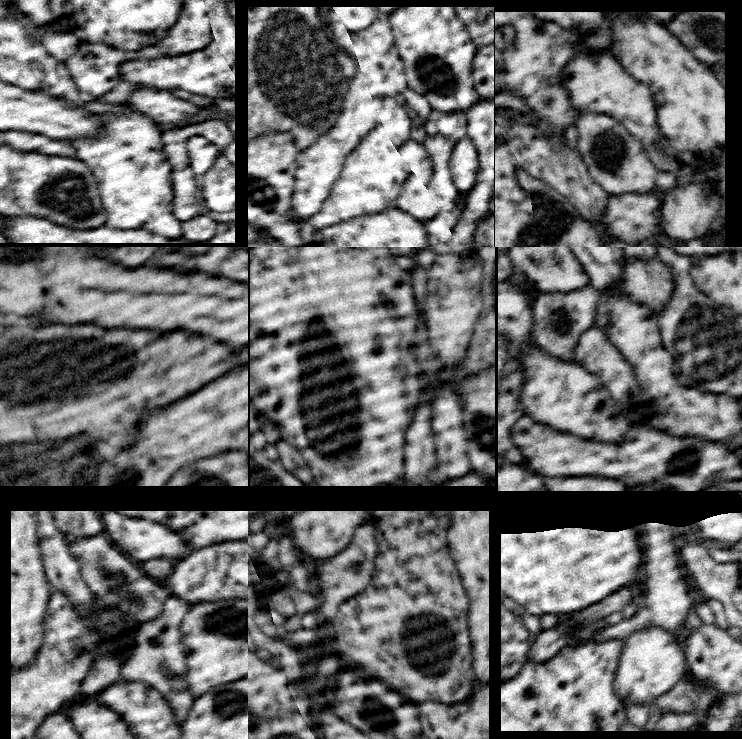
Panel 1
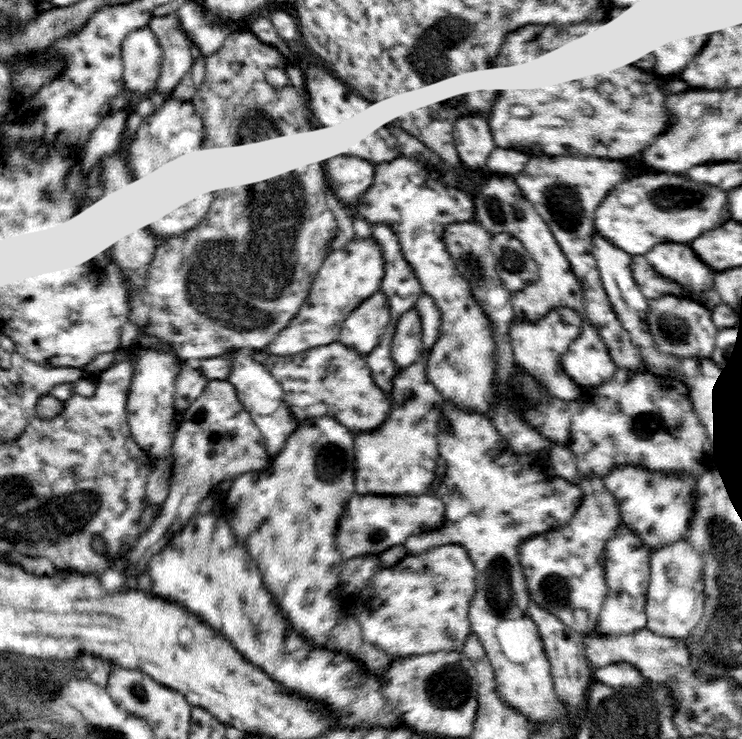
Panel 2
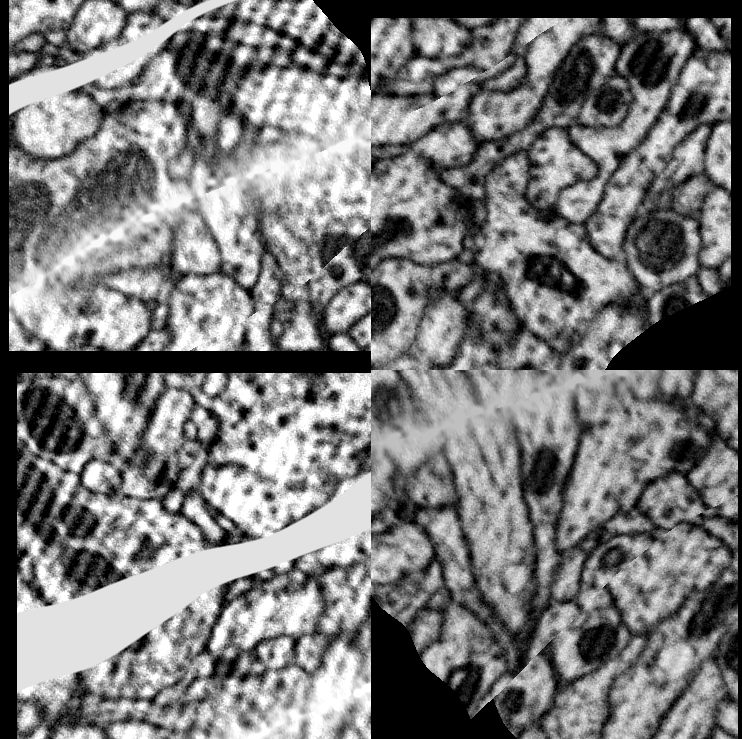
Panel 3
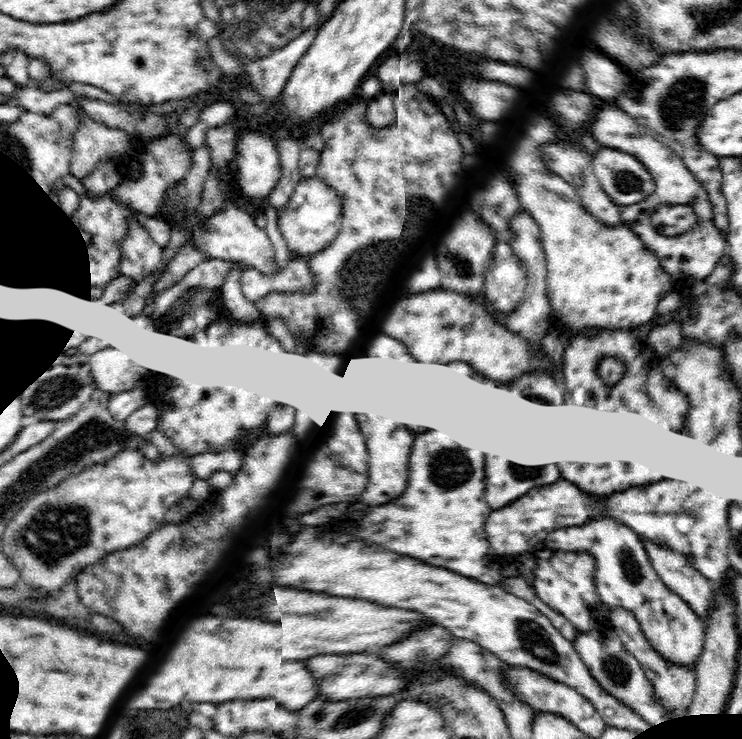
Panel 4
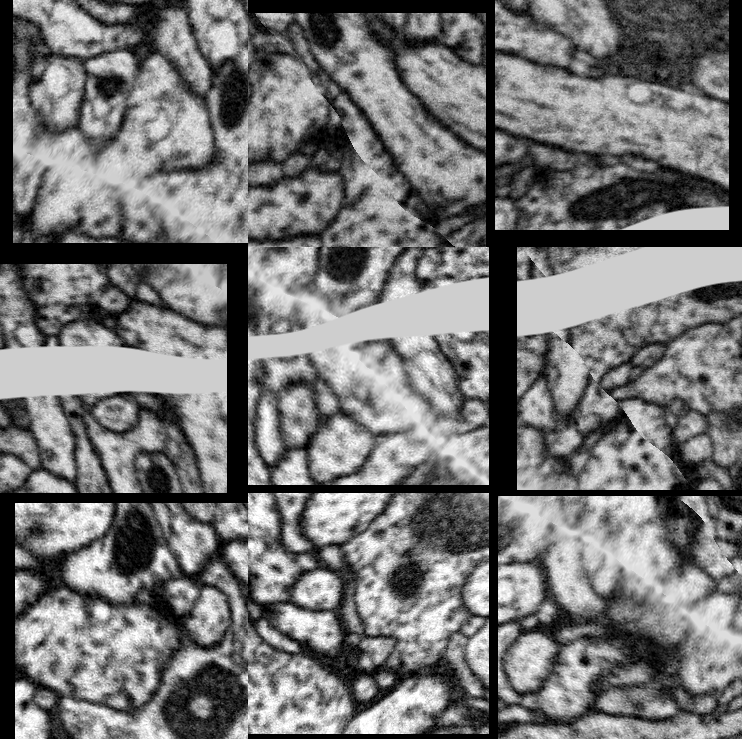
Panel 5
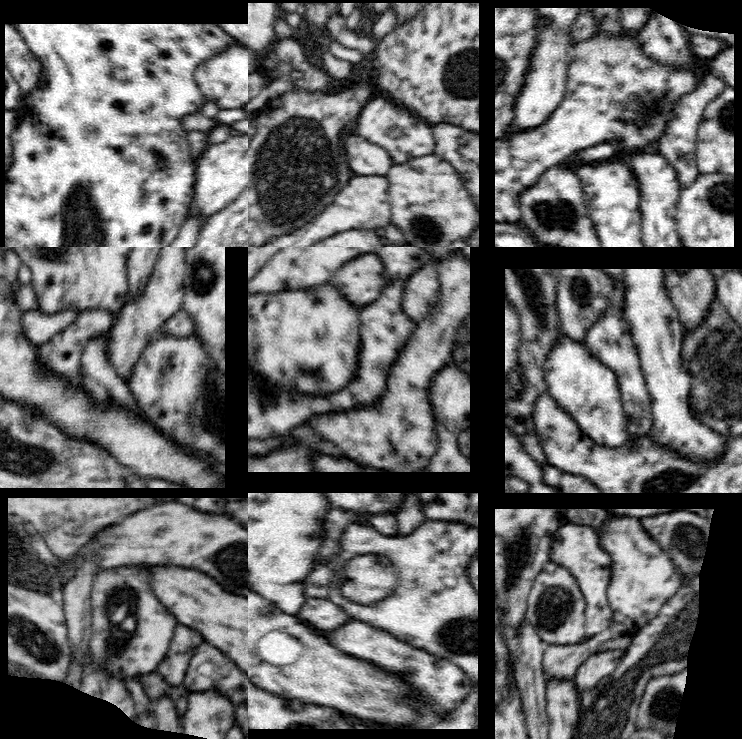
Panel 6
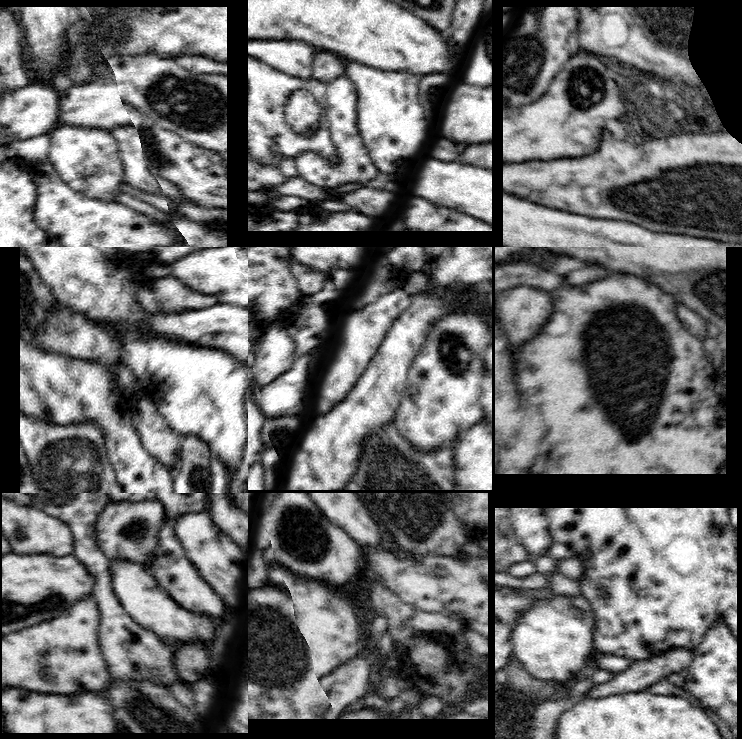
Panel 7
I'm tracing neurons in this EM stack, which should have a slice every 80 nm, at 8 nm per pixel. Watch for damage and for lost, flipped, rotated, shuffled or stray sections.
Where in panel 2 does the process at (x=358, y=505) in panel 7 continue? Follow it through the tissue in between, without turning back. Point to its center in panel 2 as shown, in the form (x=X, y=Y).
(x=349, y=179)

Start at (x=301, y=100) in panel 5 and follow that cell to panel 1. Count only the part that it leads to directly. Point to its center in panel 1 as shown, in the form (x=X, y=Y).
(x=519, y=236)

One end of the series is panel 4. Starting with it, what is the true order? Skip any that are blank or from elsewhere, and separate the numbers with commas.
4, 5, 2, 3, 6, 1, 7

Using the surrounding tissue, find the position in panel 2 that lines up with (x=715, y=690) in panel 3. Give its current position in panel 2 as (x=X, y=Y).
(x=565, y=640)

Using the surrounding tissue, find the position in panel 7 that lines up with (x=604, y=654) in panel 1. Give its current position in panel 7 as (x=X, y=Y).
(x=601, y=645)

